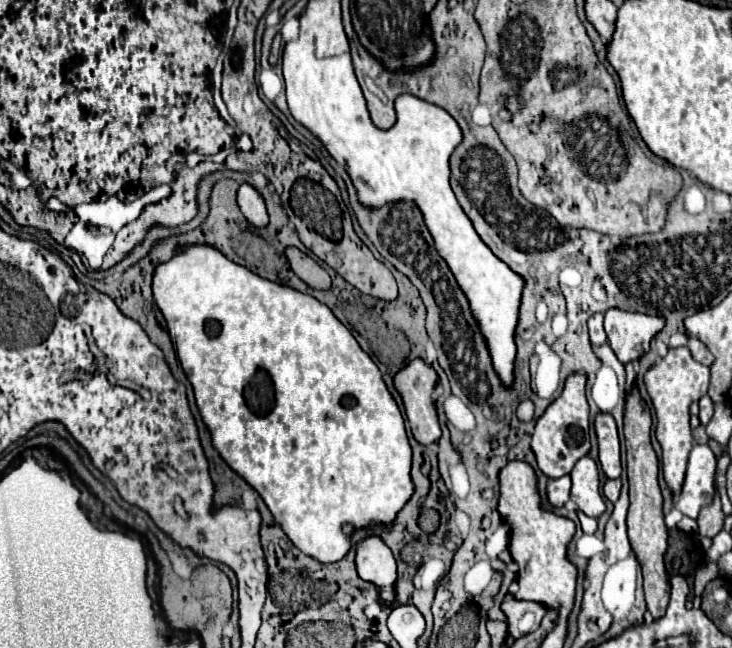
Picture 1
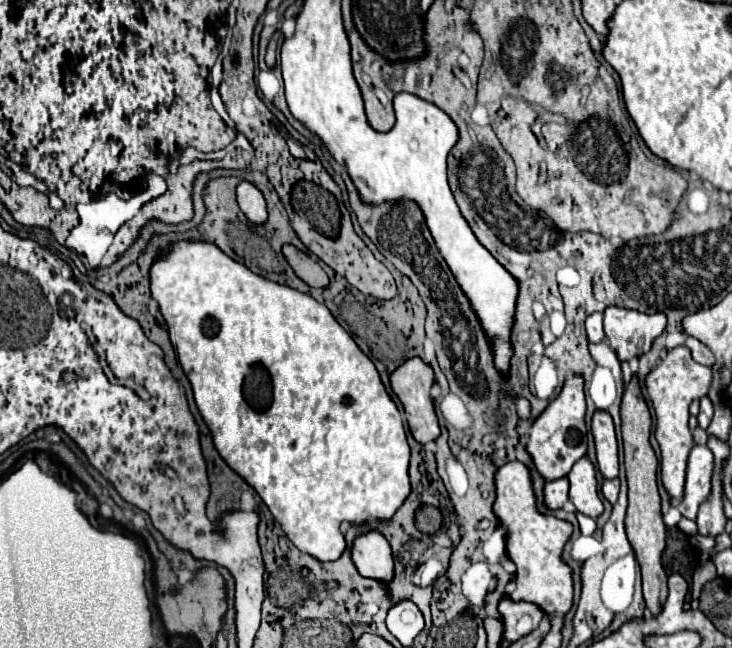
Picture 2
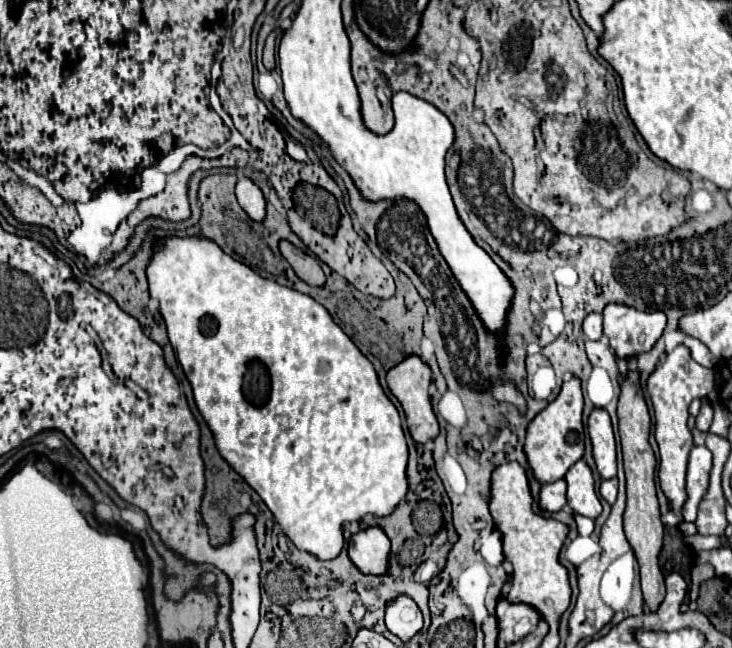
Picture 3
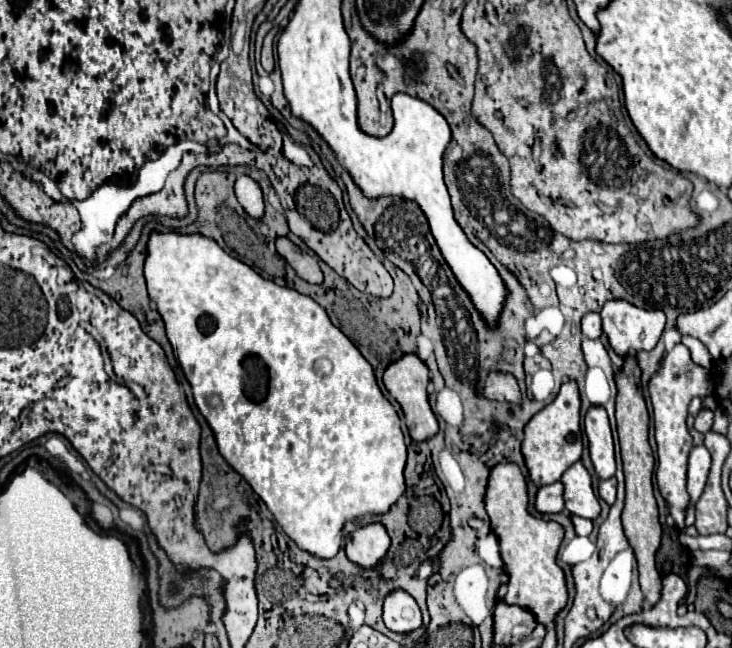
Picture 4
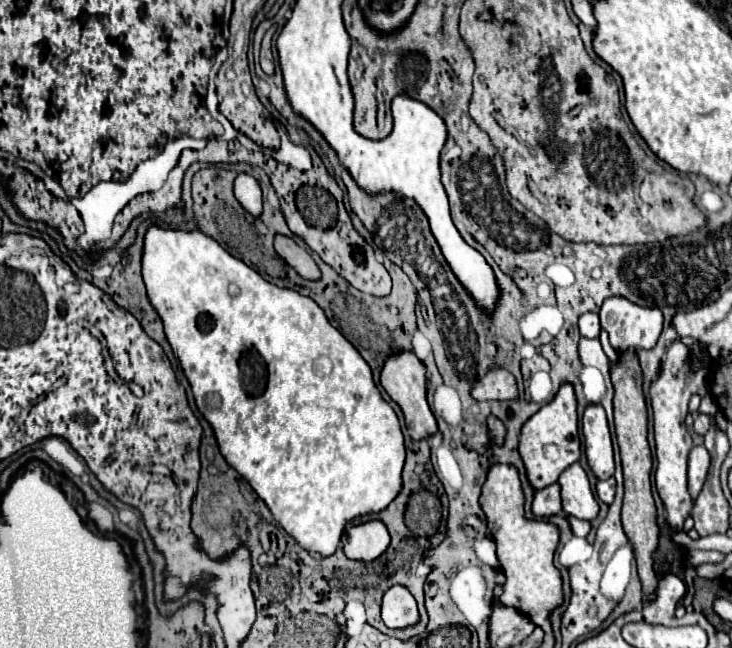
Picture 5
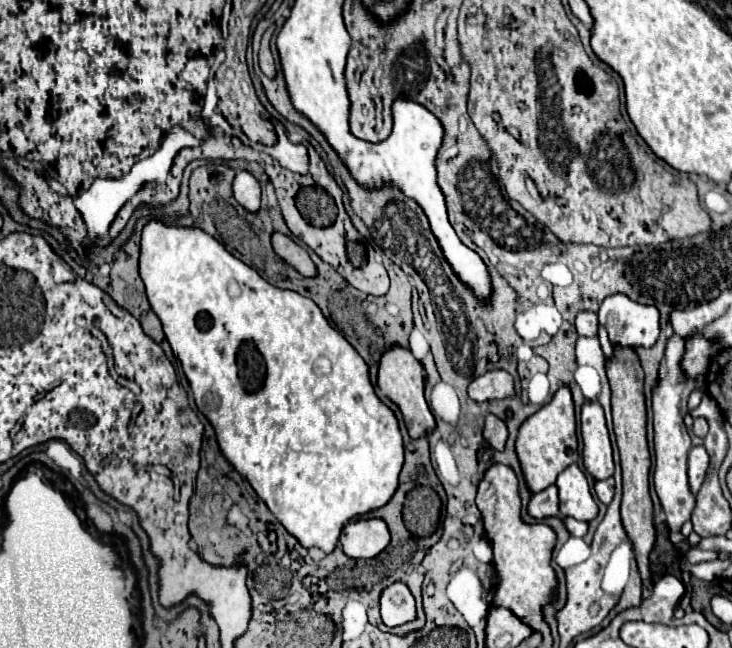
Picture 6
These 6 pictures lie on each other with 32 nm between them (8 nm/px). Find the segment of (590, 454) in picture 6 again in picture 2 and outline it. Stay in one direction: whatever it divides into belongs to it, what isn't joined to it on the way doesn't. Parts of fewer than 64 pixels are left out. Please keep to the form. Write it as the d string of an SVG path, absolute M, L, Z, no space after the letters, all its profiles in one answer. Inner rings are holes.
M598 410L592 418L592 432L596 440L596 456L598 468L604 478L616 478L620 464L618 464L618 440L612 416L608 412Z

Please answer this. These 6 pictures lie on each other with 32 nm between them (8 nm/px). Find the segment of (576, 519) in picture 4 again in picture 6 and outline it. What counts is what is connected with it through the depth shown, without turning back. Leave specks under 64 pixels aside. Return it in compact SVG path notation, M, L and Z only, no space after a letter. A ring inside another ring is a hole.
M570 516L564 518L564 522L566 522L566 528L570 530L572 536L584 536L588 532L588 524L586 522L580 522L580 520L570 518Z

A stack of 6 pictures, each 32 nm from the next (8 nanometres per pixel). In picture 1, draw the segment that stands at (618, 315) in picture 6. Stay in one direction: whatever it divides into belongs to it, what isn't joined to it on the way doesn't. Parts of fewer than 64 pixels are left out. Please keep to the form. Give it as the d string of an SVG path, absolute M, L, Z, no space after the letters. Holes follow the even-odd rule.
M612 308L606 312L604 328L614 354L622 364L628 364L650 350L650 340L664 328L664 318Z

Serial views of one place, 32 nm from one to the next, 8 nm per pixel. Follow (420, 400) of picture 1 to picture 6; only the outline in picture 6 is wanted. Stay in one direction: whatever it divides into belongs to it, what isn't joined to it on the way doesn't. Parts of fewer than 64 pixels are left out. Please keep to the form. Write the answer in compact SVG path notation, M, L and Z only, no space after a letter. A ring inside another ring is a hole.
M396 346L382 356L380 370L378 370L378 386L404 414L404 422L406 422L410 438L422 438L436 428L434 416L432 416L432 412L426 404L426 398L424 398L424 368L412 356L410 350Z

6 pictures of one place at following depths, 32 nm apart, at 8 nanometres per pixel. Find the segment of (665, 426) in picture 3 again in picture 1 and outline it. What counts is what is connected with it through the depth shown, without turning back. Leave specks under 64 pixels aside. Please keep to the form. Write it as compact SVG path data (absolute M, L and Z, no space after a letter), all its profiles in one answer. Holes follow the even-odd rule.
M670 348L668 354L656 362L644 376L646 390L652 398L654 410L656 410L656 438L662 446L662 472L664 478L674 494L680 492L680 486L684 482L688 454L694 446L692 430L690 430L690 404L700 400L708 392L710 382L710 368L696 362L688 348Z

